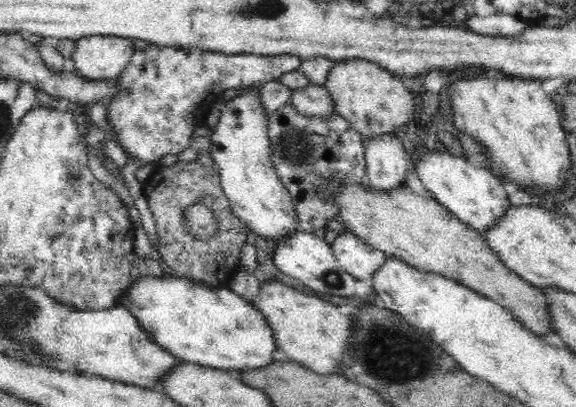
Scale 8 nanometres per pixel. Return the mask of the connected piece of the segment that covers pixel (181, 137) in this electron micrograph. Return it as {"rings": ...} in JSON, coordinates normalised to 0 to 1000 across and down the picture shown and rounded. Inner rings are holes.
{"rings":[[[259,108],[250,123],[236,120],[231,125],[227,135],[226,155],[217,165],[217,172],[205,187],[203,199],[205,209],[201,211],[201,233],[194,243],[194,248],[184,258],[184,278],[188,280],[188,297],[191,300],[193,319],[196,319],[196,329],[203,337],[203,346],[210,364],[219,373],[222,388],[234,388],[234,393],[241,393],[241,398],[248,398],[248,403],[267,403],[283,383],[290,383],[290,378],[311,378],[318,373],[318,369],[325,369],[328,364],[328,354],[332,354],[332,344],[335,344],[335,324],[339,324],[339,300],[345,300],[345,280],[359,280],[361,260],[366,263],[378,241],[387,238],[389,233],[406,229],[406,224],[420,221],[425,214],[432,214],[444,206],[457,206],[460,201],[467,201],[472,197],[484,197],[491,184],[498,179],[509,177],[519,170],[523,157],[521,143],[517,138],[510,138],[510,133],[488,133],[481,138],[457,138],[450,133],[391,133],[378,130],[373,125],[354,125],[345,115],[328,115],[325,120],[288,113],[278,115],[271,108]]]}

